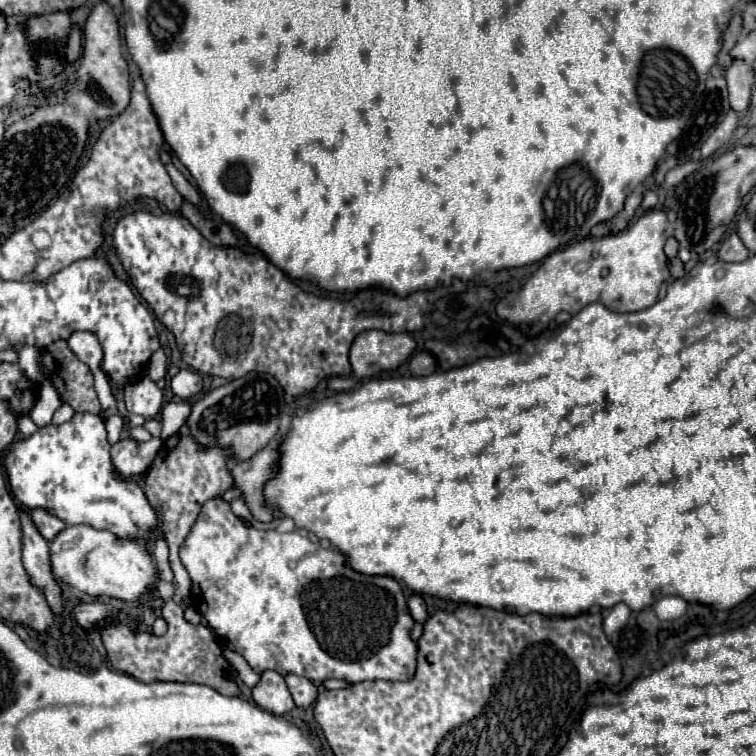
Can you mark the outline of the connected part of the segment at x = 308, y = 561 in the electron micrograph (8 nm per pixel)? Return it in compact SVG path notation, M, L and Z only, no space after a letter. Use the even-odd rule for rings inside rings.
M212 497L210 501L204 503L204 509L200 511L200 517L196 519L196 525L190 529L186 541L180 547L180 559L192 579L192 585L196 591L190 593L194 607L204 615L204 619L208 621L208 627L218 635L220 643L236 653L240 653L248 665L254 671L266 671L266 669L274 669L282 675L294 673L294 675L302 675L308 677L314 683L322 683L328 677L334 679L344 679L348 683L360 683L360 681L410 681L416 673L416 655L418 655L418 647L416 641L412 641L410 631L414 625L414 619L408 611L406 605L406 597L404 591L400 587L400 583L388 575L364 575L354 571L352 567L348 567L346 557L342 551L332 549L332 547L322 547L320 543L310 541L308 537L300 535L298 531L290 531L290 533L278 533L278 531L262 531L262 529L254 529L244 525L244 521L240 517L236 517L230 509L230 503L226 503L222 497Z

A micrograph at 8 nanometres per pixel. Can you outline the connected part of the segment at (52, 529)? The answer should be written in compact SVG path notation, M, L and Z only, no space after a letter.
M32 509L32 519L36 521L36 527L40 529L40 533L50 541L52 537L56 537L56 533L60 533L66 523L62 519L58 519L56 515L50 515L48 509Z

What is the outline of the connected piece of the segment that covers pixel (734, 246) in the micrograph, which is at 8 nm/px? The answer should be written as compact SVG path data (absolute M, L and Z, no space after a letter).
M736 233L728 235L722 245L720 245L720 251L718 251L718 259L722 261L744 261L748 257L748 249L744 247L744 243L740 241L740 237Z

